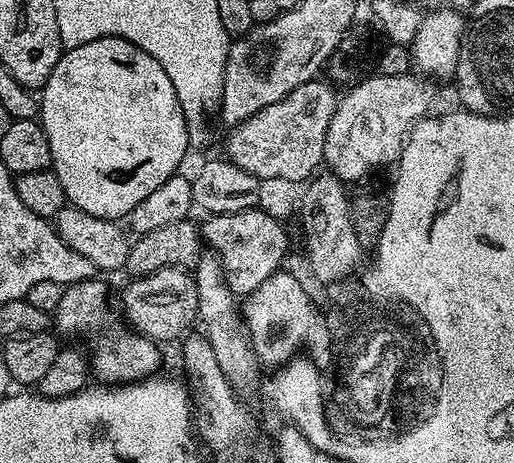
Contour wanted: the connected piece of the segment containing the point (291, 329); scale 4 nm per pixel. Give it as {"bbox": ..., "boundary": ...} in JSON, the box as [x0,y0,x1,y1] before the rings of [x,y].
{"bbox":[243,271,330,367],"boundary":[[[278,271],[263,279],[255,291],[243,301],[243,320],[247,328],[247,341],[262,366],[280,367],[304,351],[312,360],[325,363],[330,360],[325,349],[326,338],[321,318],[306,301],[299,288],[300,276]]]}

